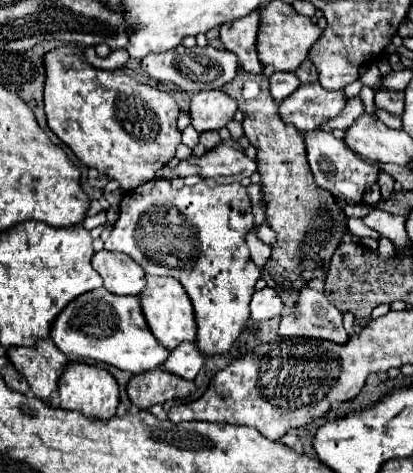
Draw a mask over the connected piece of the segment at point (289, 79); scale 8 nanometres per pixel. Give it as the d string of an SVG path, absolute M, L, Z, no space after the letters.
M273 73L269 77L269 85L271 85L271 97L279 103L285 97L289 97L301 85L301 81L297 79L295 73Z

